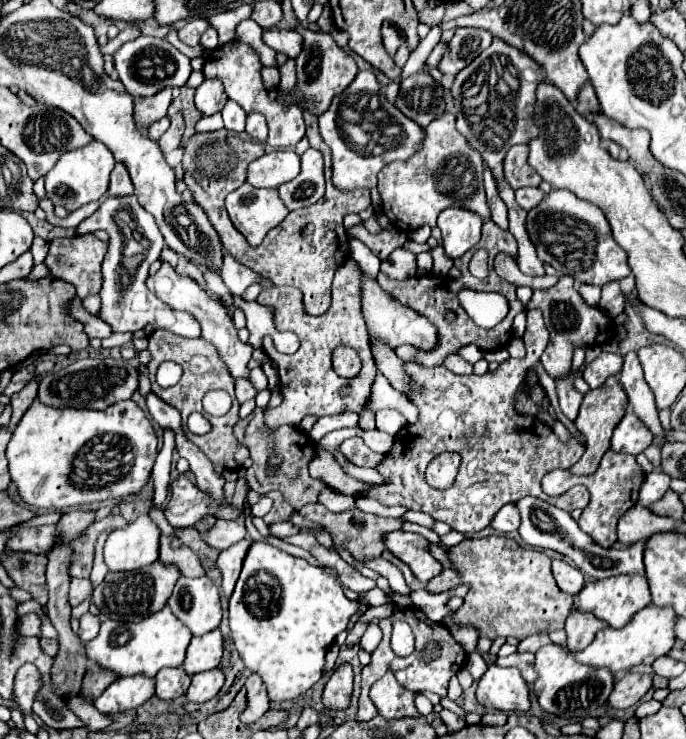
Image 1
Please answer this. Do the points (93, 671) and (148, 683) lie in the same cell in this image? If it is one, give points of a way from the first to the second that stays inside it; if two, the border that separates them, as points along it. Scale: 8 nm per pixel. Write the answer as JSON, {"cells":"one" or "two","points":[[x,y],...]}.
{"cells":"two","points":[[94,703],[104,693],[104,690],[106,690],[106,688],[108,688],[108,686],[110,686],[112,682],[115,682],[117,678]]}

